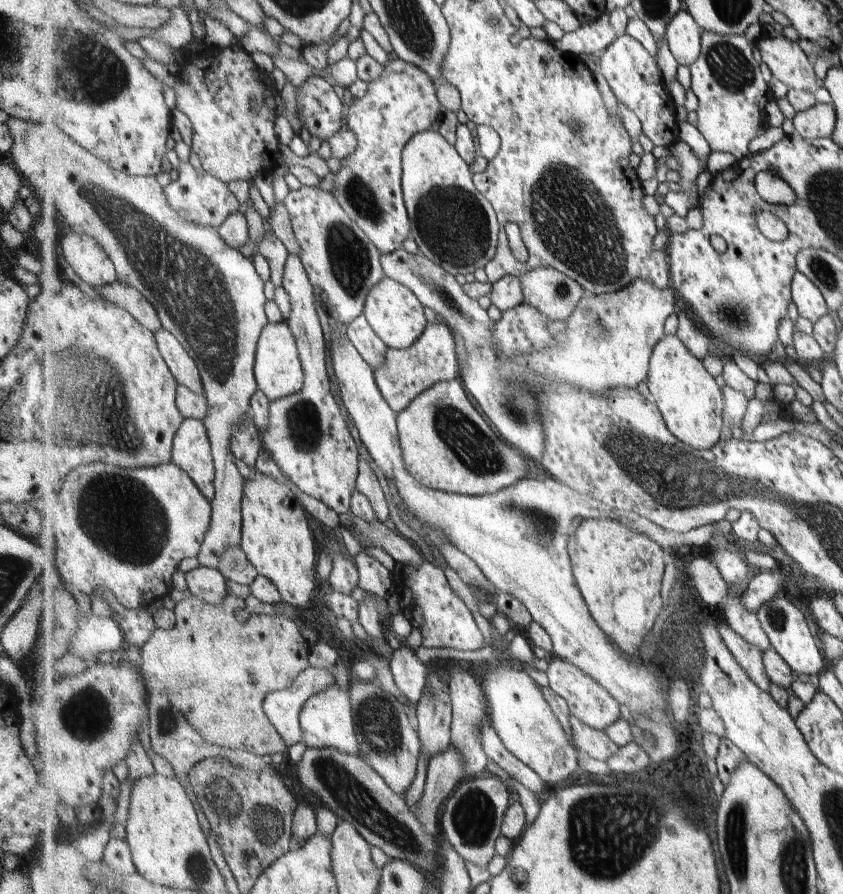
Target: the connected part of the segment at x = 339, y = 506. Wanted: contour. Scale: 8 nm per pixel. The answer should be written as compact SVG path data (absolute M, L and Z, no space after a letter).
M288 254L282 287L290 298L292 311L288 323L298 345L305 383L302 392L270 402L270 422L267 431L261 433L264 450L291 483L342 516L351 513L355 482L359 476L359 448L331 394L327 342L315 306L314 286L297 254Z

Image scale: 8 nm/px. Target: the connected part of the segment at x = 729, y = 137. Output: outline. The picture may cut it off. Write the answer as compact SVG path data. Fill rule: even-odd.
M703 32L701 56L695 64L688 66L690 89L697 98L697 131L704 137L711 152L727 152L737 160L751 155L749 144L759 136L759 130L768 122L765 108L773 100L769 84L763 80L761 64L755 58L754 47L745 35L721 36L715 32Z

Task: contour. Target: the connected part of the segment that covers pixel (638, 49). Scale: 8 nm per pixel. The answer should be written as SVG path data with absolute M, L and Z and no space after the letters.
M628 35L616 39L602 52L599 67L616 99L639 116L644 134L654 146L670 148L680 140L676 101L665 85L656 57L639 40Z

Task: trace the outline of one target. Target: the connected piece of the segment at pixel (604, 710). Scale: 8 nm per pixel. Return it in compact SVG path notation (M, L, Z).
M557 658L548 666L547 674L550 688L567 702L572 716L577 716L581 722L589 724L595 730L606 731L611 724L622 719L621 708L619 708L621 704L609 694L609 690L603 684L599 684L595 678L591 678L575 664Z

